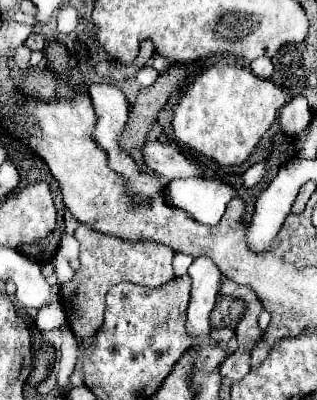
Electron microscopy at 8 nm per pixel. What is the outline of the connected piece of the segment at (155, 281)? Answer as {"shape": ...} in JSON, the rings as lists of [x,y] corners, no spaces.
{"shape":[[[84,223],[78,225],[74,231],[74,237],[80,243],[80,269],[76,275],[68,281],[62,283],[62,301],[66,305],[66,315],[72,333],[78,339],[88,339],[94,337],[96,331],[102,325],[104,317],[104,297],[110,287],[122,281],[130,281],[136,285],[144,287],[160,287],[174,279],[172,273],[172,257],[174,251],[168,245],[156,243],[156,241],[126,241],[120,237],[104,235],[100,231],[90,231]]]}

